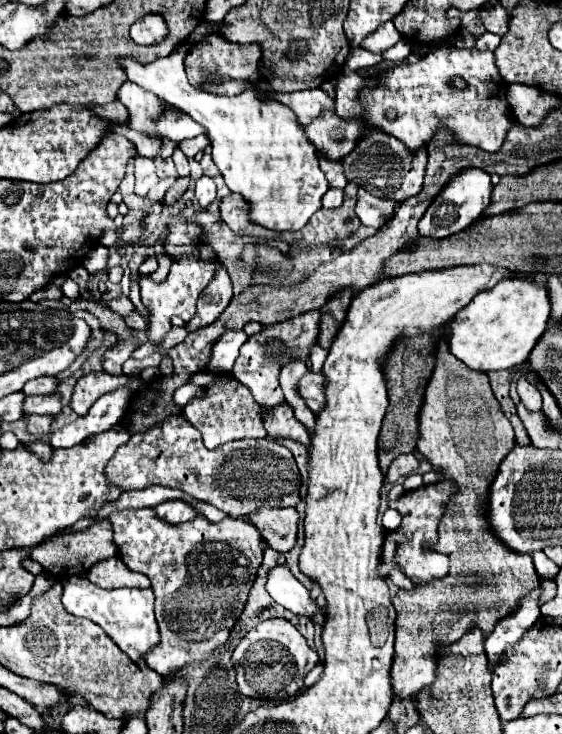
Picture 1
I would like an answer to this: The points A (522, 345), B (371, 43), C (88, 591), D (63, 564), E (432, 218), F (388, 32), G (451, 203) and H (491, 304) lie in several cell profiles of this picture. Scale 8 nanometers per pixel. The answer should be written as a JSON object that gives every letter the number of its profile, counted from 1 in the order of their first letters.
{"A":1,"B":2,"C":3,"D":4,"E":5,"F":2,"G":5,"H":1}

